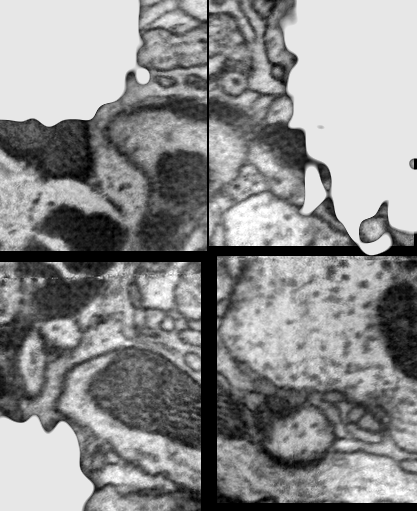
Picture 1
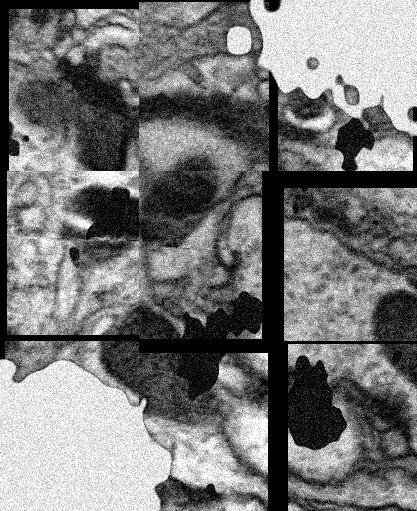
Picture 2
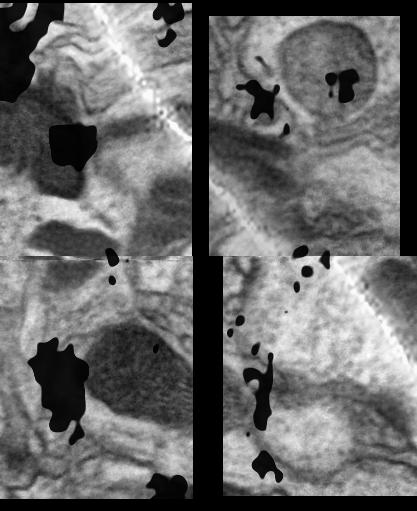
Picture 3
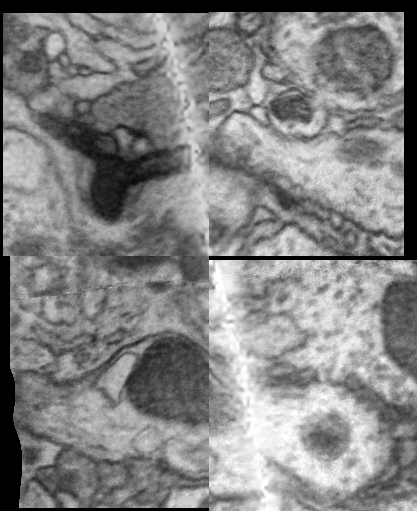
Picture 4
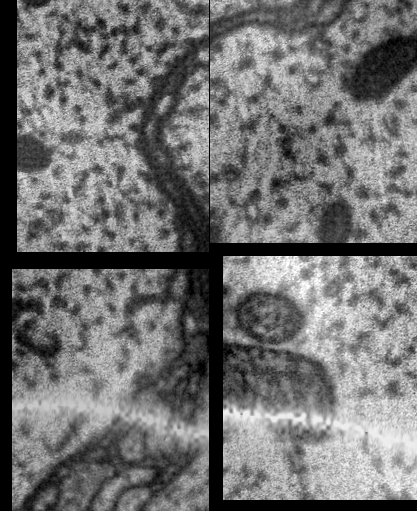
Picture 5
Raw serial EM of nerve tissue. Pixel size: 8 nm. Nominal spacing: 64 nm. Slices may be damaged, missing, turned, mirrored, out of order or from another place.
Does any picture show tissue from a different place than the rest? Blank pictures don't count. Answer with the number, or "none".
5

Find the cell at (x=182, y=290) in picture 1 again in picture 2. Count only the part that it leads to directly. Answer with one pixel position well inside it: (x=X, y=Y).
(x=214, y=274)

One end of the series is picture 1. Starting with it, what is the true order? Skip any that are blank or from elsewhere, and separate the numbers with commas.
1, 3, 2, 4

